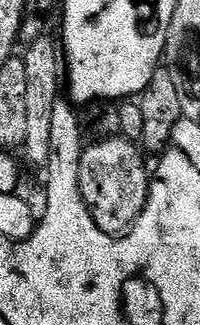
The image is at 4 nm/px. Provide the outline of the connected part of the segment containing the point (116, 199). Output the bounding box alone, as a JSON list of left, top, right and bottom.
[78,138,151,237]

